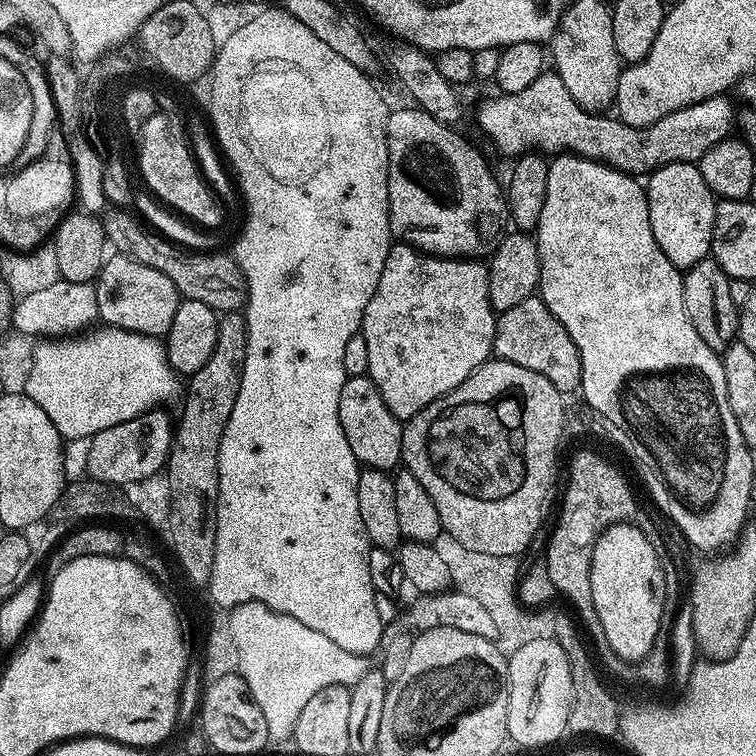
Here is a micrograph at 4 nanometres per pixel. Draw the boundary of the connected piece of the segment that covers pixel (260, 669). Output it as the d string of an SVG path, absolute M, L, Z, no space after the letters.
M246 602L232 617L232 632L243 661L239 675L243 676L252 701L262 710L262 718L266 718L266 730L272 742L292 740L302 706L318 690L331 684L354 685L366 670L365 657L334 646L326 634L318 634L318 630L310 630L310 626L302 626L293 616L275 612L262 602Z

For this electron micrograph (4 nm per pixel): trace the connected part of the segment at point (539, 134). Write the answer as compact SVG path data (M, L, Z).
M545 70L538 78L534 78L534 82L530 82L530 86L526 86L526 90L506 92L493 100L484 100L476 120L481 130L488 135L489 142L504 156L519 158L535 152L585 156L588 160L597 160L600 164L608 164L620 172L626 172L629 176L644 178L674 162L696 164L706 150L710 150L710 146L729 139L734 132L734 107L728 99L727 95L706 98L702 102L694 102L694 106L674 110L650 126L639 128L622 122L612 114L586 111L578 102L574 102L574 98L570 98L570 90L566 90L566 82L562 82L560 75L554 70Z

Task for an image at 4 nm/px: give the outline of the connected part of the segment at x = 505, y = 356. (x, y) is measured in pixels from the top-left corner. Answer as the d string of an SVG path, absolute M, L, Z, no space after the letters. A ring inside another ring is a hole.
M539 295L527 296L518 306L510 306L510 310L497 315L492 350L497 360L514 362L514 366L526 366L526 370L542 374L562 394L575 393L580 387L582 362L578 346L574 346L574 338L570 338L566 326L554 318Z

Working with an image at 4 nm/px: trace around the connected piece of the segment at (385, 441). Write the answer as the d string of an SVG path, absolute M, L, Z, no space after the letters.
M367 374L350 376L345 379L342 394L338 397L338 422L342 422L342 434L346 434L346 442L350 442L350 450L354 450L357 464L364 468L392 470L401 463L404 424L397 416L390 414L386 402L382 402L382 394L378 394L378 388L374 386L374 382Z

